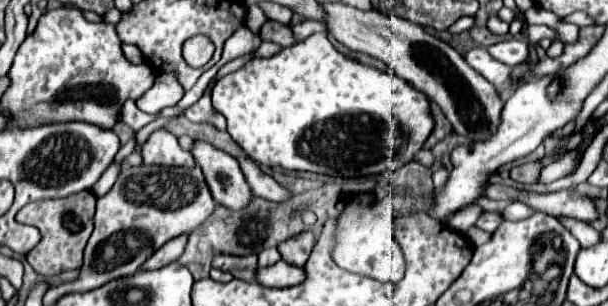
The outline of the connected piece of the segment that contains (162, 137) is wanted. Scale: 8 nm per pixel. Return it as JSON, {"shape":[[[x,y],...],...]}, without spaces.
{"shape":[[[165,129],[153,131],[151,137],[143,143],[143,163],[145,165],[181,165],[193,167],[195,159],[191,153],[185,153],[177,137]]]}

